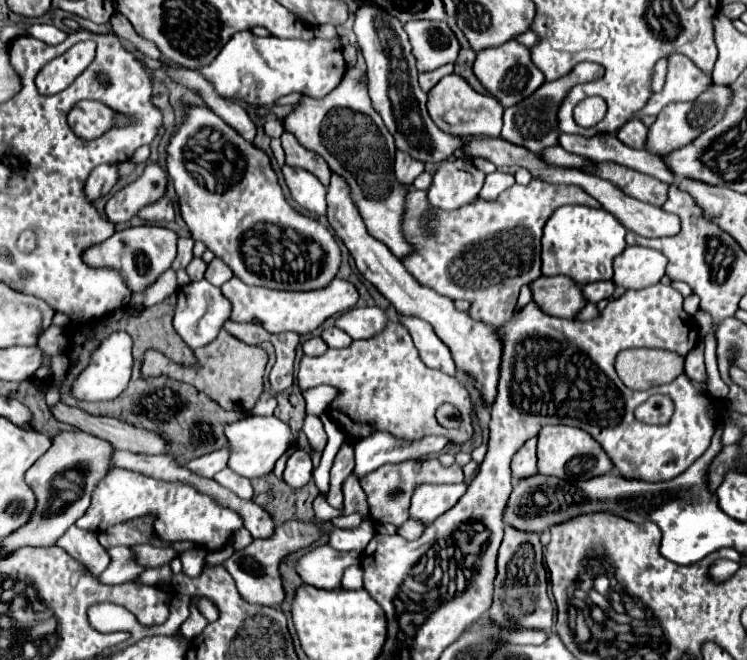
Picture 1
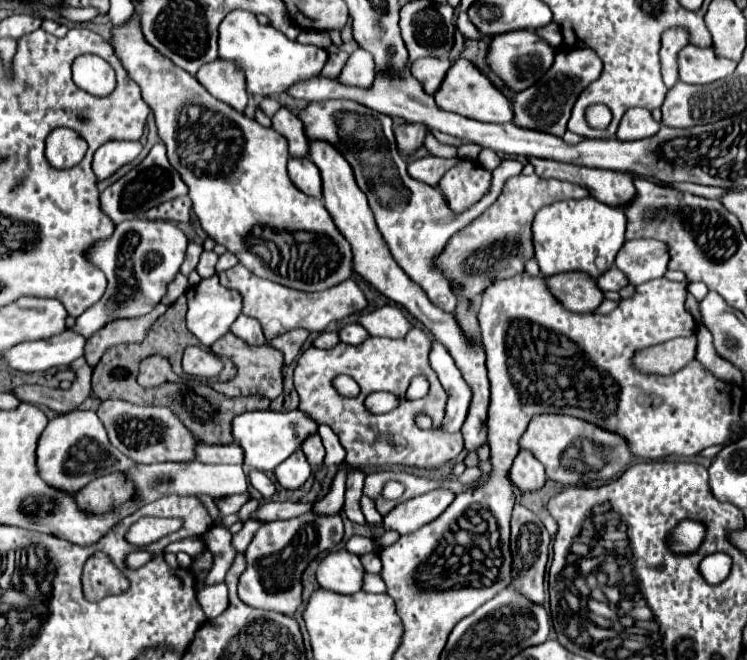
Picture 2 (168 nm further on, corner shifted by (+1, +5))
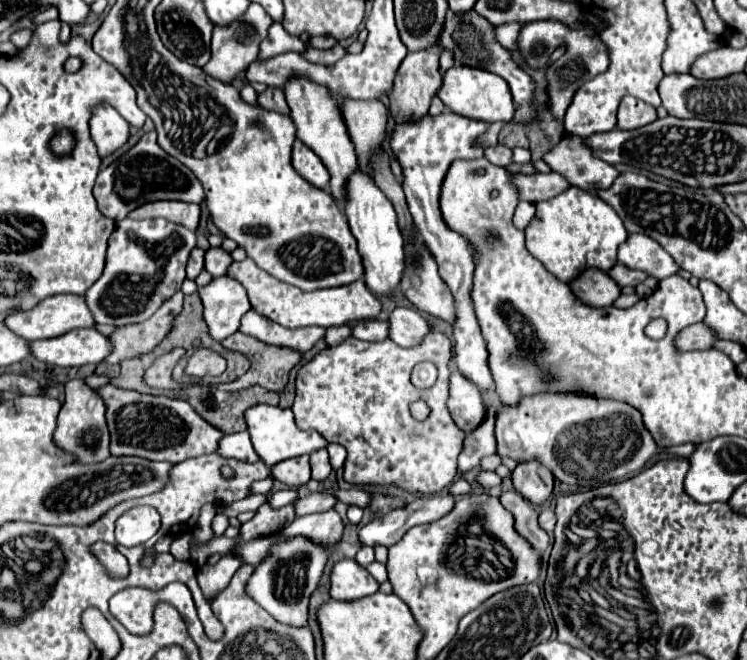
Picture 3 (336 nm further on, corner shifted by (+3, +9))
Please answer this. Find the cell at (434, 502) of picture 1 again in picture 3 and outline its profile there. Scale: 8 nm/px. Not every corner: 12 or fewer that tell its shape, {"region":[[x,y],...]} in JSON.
{"region":[[449,493],[421,495],[375,517],[359,531],[363,545],[397,543],[411,527],[449,513]]}

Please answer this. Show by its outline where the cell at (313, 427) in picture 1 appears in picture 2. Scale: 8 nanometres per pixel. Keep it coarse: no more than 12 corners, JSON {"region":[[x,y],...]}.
{"region":[[319,433],[307,437],[303,453],[311,469],[323,465],[325,447]]}

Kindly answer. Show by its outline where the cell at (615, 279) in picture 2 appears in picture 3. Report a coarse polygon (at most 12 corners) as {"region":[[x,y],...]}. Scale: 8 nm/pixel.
{"region":[[621,263],[609,271],[619,287],[635,287],[647,273],[627,269]]}

